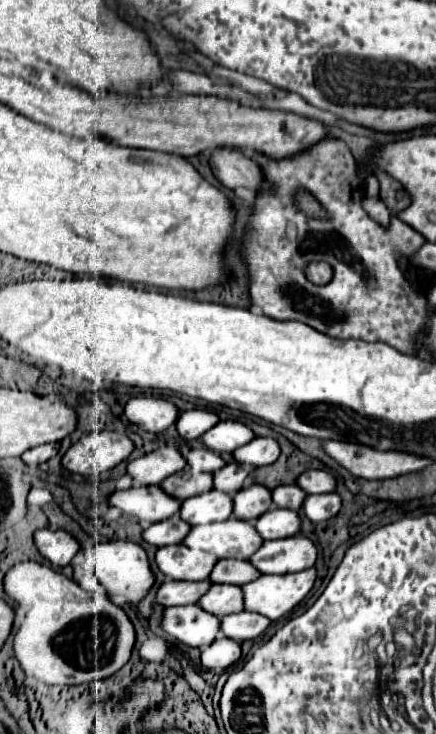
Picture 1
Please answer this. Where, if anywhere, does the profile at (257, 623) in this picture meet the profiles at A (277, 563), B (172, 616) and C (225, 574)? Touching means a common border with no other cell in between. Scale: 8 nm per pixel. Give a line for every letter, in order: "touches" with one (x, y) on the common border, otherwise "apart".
A: apart
B: touches (219, 626)
C: apart

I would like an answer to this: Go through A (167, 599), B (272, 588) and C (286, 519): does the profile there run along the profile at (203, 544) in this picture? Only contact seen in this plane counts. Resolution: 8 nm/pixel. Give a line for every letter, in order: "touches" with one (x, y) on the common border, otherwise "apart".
A: apart
B: apart
C: touches (257, 531)

